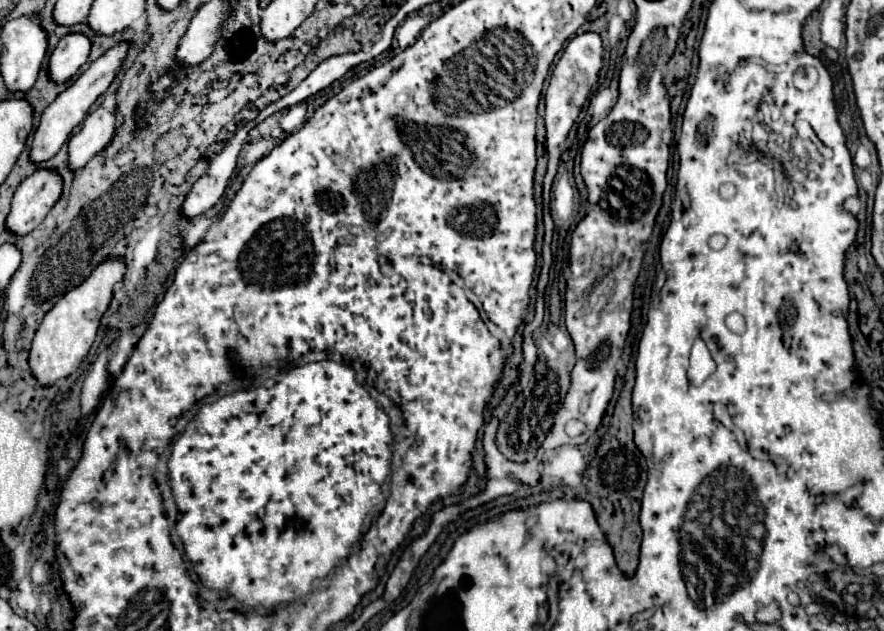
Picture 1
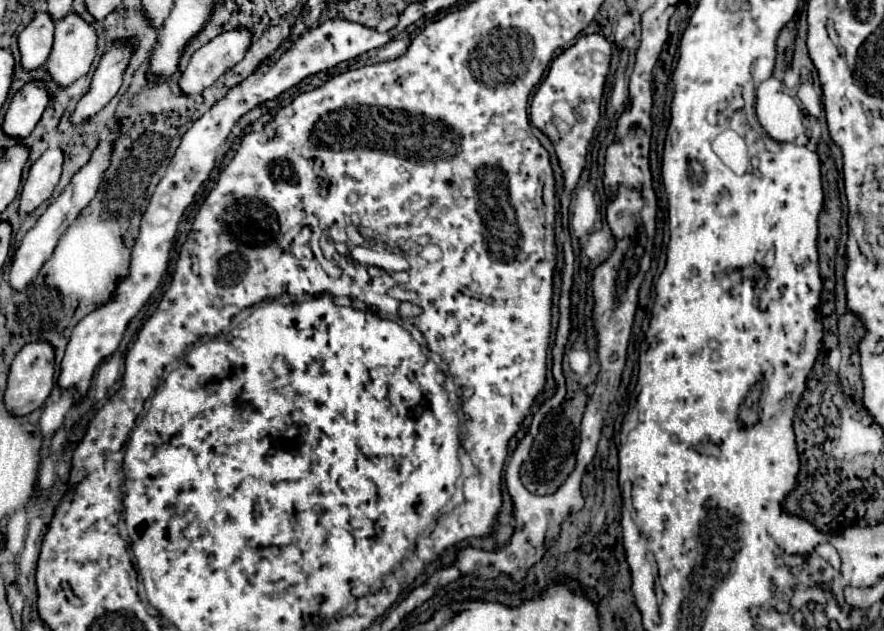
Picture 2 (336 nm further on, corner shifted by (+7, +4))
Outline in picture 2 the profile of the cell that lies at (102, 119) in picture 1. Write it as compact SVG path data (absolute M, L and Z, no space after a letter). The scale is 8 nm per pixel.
M59 147L47 149L29 169L27 183L21 191L21 203L19 213L27 215L33 209L37 209L43 201L47 201L59 183L63 169L63 151Z

